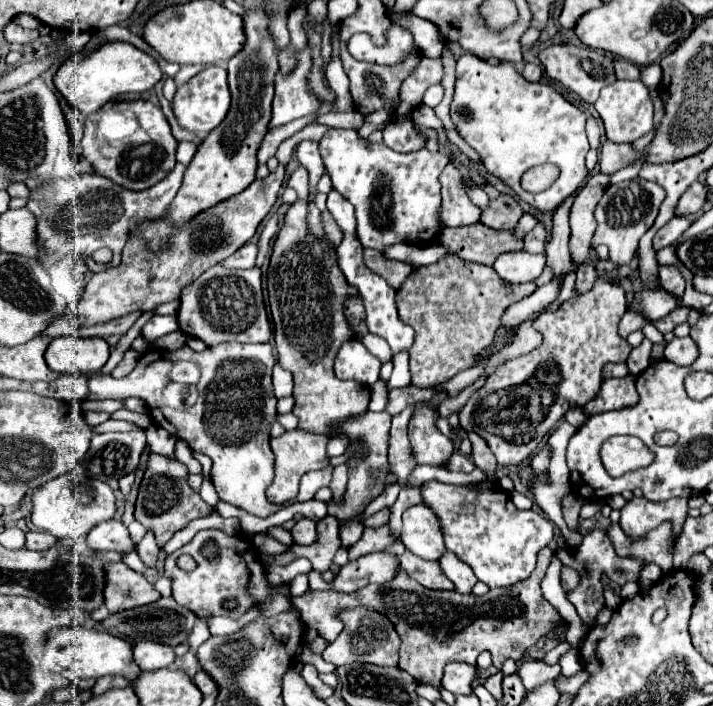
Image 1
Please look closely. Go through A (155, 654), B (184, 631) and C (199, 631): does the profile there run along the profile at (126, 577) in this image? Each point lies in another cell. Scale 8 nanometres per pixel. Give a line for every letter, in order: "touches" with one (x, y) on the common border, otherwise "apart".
A: apart
B: touches (136, 607)
C: apart

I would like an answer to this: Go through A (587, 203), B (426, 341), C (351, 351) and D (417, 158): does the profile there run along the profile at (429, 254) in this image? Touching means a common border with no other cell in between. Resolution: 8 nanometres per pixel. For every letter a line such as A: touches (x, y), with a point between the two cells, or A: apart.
A: apart
B: touches (430, 263)
C: apart
D: touches (406, 243)

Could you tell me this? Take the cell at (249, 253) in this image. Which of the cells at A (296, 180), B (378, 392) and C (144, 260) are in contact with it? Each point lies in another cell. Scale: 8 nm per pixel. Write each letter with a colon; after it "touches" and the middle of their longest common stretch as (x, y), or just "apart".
A: apart
B: apart
C: touches (232, 253)

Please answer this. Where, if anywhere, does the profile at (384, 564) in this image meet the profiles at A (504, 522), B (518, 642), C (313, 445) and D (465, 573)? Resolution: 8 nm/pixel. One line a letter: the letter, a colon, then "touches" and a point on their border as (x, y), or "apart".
A: apart
B: touches (369, 584)
C: apart
D: apart

